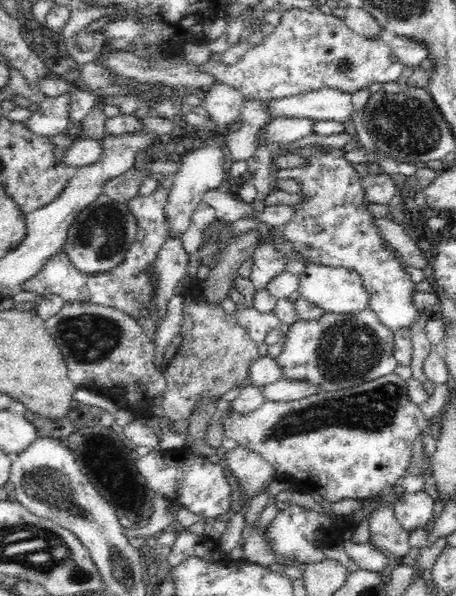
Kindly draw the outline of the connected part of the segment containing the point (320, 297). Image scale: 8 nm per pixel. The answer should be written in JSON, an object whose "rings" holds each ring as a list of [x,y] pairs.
{"rings":[[[308,265],[299,275],[300,299],[310,301],[328,313],[358,313],[371,308],[371,296],[365,289],[362,277],[348,269],[324,265]]]}

